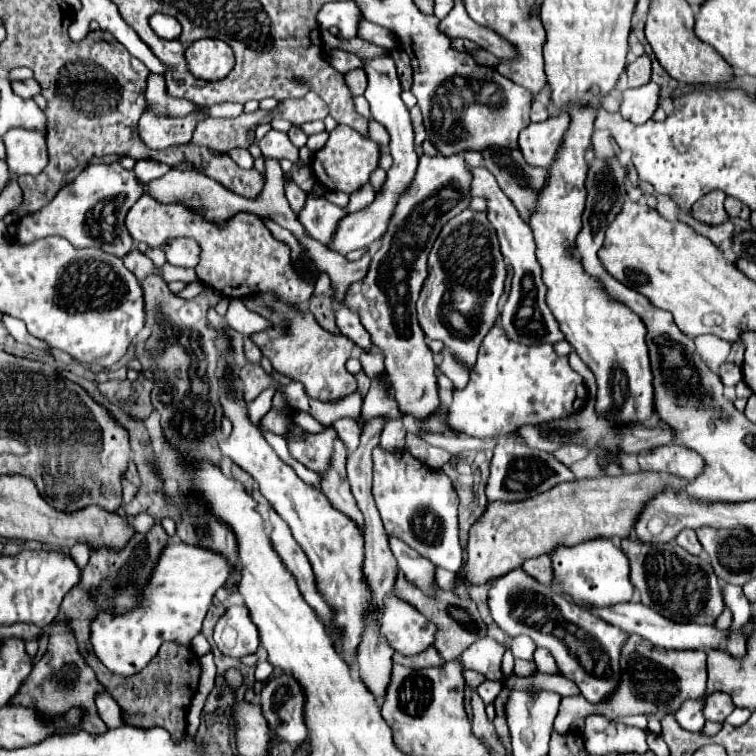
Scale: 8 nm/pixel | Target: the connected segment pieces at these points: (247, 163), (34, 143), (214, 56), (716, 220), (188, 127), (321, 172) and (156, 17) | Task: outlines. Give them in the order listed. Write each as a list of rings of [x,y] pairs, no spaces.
[[[235,148],[229,152],[229,156],[241,166],[241,168],[253,168],[253,156],[249,154],[249,150],[243,148]]]
[[[25,128],[7,130],[3,142],[7,148],[7,166],[17,176],[23,174],[35,176],[49,162],[45,134],[37,130],[25,130]]]
[[[213,38],[193,42],[185,58],[189,62],[189,70],[201,80],[221,80],[233,70],[233,50],[229,44]]]
[[[713,190],[709,194],[705,194],[703,198],[699,198],[695,204],[693,204],[693,218],[695,220],[701,220],[705,224],[721,224],[727,220],[727,214],[725,214],[725,208],[723,208],[723,200],[725,200],[725,194],[721,190]]]
[[[145,112],[139,120],[139,136],[151,150],[165,150],[169,146],[181,146],[191,140],[191,134],[203,114],[191,114],[187,118],[157,118]]]
[[[337,126],[331,134],[327,144],[315,152],[315,158],[311,162],[311,168],[315,172],[315,178],[321,186],[327,190],[341,190],[345,194],[355,194],[369,182],[371,172],[379,166],[379,156],[381,156],[381,146],[363,134],[357,134],[357,130],[349,126]]]
[[[153,14],[151,16],[151,28],[157,32],[157,36],[165,38],[165,40],[175,40],[181,34],[181,24],[167,14]]]

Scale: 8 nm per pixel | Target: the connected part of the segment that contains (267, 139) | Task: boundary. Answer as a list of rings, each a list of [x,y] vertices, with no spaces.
[[[271,130],[269,134],[265,134],[259,140],[259,148],[261,148],[261,152],[263,152],[265,158],[275,158],[275,160],[287,158],[293,164],[299,162],[299,150],[291,144],[291,140],[289,140],[289,136],[285,132]]]

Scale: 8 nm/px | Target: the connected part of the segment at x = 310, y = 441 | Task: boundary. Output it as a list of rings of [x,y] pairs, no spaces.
[[[325,426],[319,434],[305,432],[305,438],[299,442],[287,442],[291,458],[301,462],[313,472],[325,472],[329,468],[329,458],[333,454],[333,442],[337,440],[337,432],[333,426]]]

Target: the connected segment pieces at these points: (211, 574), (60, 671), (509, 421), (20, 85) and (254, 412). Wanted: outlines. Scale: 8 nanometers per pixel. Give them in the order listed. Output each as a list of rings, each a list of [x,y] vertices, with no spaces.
[[[171,542],[161,552],[153,576],[143,590],[141,604],[119,616],[101,612],[91,624],[91,644],[97,658],[113,674],[131,676],[141,672],[151,658],[155,658],[163,642],[175,640],[189,646],[193,636],[201,632],[201,622],[215,592],[225,586],[235,572],[239,572],[237,566],[231,566],[223,554],[213,554],[213,550],[185,542]]]
[[[55,620],[47,628],[49,632],[49,648],[45,658],[41,658],[35,666],[31,676],[25,680],[17,696],[11,700],[11,704],[27,704],[35,706],[39,712],[55,718],[61,712],[65,712],[71,706],[83,706],[87,714],[83,716],[81,730],[93,732],[93,734],[103,734],[105,732],[105,722],[99,718],[95,710],[95,694],[103,690],[103,686],[97,682],[95,672],[89,668],[85,658],[77,650],[77,640],[73,638],[73,630],[69,630],[69,622],[65,620]]]
[[[495,326],[483,340],[477,364],[463,390],[453,392],[453,402],[445,412],[445,424],[473,438],[497,438],[511,434],[525,424],[543,424],[571,414],[587,398],[583,378],[569,366],[567,356],[559,356],[553,346],[521,346],[513,342],[501,326]]]
[[[23,80],[23,82],[11,82],[13,92],[19,94],[21,98],[35,98],[37,94],[41,94],[41,86],[37,80]]]
[[[265,388],[265,390],[253,400],[253,404],[247,404],[247,408],[249,408],[249,418],[253,420],[253,424],[257,424],[257,422],[271,410],[273,394],[275,394],[273,388]]]

